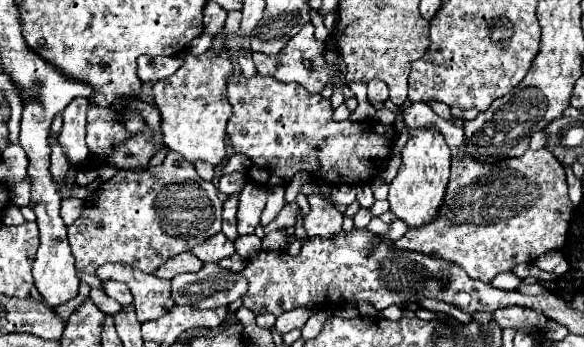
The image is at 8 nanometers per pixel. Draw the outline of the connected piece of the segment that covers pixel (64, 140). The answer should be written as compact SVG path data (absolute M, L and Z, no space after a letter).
M76 97L64 109L64 127L62 127L62 133L58 135L58 141L72 167L82 165L88 157L88 147L84 141L88 105L90 105L90 101L86 97Z

